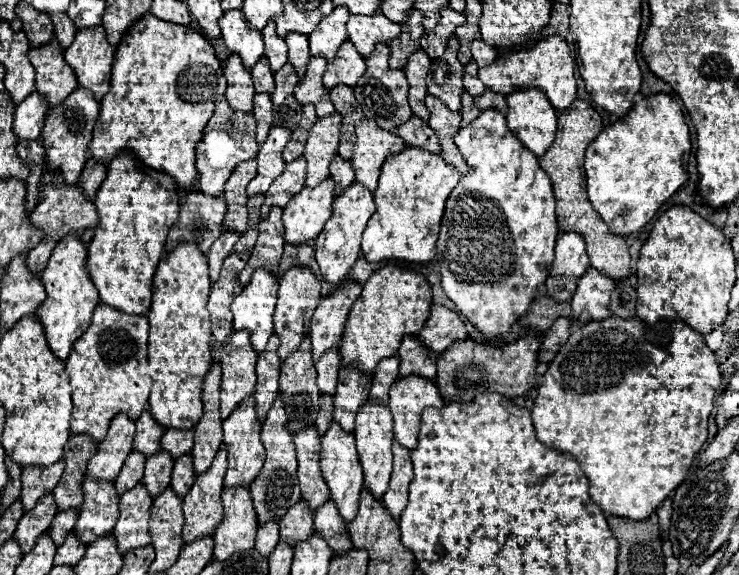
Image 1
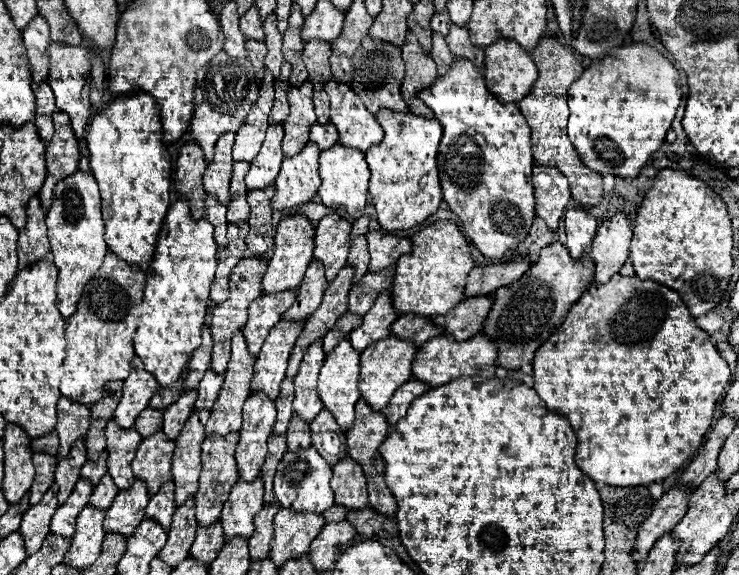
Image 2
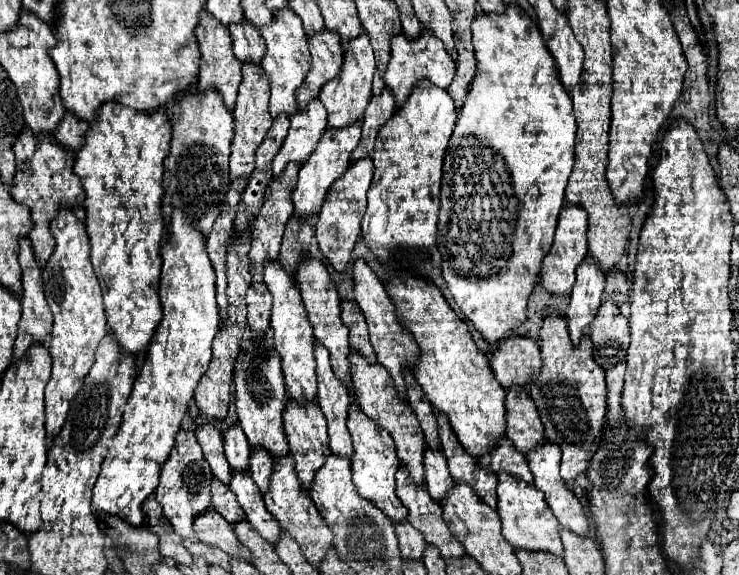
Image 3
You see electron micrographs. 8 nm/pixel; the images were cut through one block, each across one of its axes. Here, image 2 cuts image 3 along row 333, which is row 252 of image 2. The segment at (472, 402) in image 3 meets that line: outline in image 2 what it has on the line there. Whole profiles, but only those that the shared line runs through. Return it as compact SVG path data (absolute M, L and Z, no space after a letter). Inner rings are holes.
M438 220L432 226L416 232L412 238L412 252L402 254L396 262L392 282L392 304L400 314L414 312L420 316L446 314L458 306L464 296L468 272L474 268L470 248L458 226L450 220Z

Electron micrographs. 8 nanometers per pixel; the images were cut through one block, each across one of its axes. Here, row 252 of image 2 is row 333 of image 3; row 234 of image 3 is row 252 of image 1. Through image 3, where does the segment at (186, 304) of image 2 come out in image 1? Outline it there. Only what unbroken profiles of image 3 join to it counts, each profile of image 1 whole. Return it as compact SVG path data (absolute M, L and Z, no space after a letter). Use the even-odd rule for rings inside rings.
M180 244L174 248L164 260L160 260L154 276L154 292L152 292L152 308L148 312L150 320L150 338L148 338L148 376L152 378L148 404L144 410L152 412L158 424L164 428L194 428L202 418L202 380L210 370L211 321L208 318L208 294L211 281L208 278L206 256L198 252L196 244Z

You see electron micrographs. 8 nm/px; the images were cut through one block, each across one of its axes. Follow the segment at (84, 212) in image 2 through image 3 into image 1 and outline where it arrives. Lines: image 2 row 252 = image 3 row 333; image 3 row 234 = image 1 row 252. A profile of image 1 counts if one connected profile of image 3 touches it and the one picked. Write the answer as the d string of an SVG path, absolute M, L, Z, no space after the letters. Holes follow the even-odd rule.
M70 232L66 238L62 238L58 242L58 246L54 248L54 252L50 256L46 270L42 272L42 282L46 286L48 296L42 302L42 306L36 310L36 316L44 324L48 346L60 360L68 358L72 344L88 330L88 326L92 322L92 312L94 312L96 304L100 302L98 290L94 288L94 284L88 276L88 270L86 270L86 256L88 256L88 248L80 240L80 234Z

